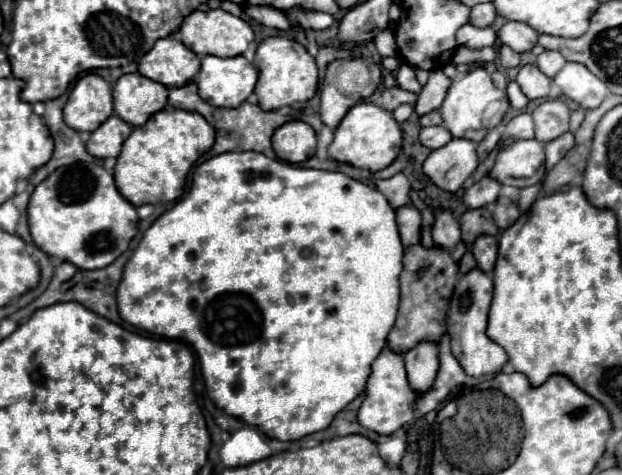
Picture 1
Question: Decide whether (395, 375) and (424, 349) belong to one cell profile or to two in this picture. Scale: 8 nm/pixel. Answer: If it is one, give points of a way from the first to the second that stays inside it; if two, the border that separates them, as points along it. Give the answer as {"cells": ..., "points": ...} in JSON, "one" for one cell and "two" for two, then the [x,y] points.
{"cells":"two","points":[[404,355],[409,386],[415,392],[425,393],[433,386],[439,371],[438,345]]}

